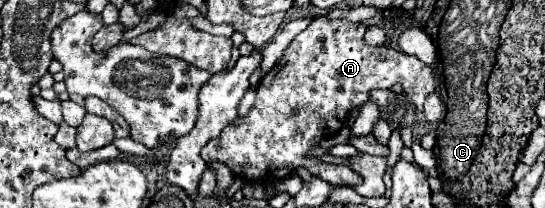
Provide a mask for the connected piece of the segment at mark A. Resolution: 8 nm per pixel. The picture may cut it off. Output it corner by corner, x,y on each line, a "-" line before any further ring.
316,18
304,32
300,32
290,46
284,50
282,60
260,80
260,86
256,88
256,102
250,108
248,116
236,118
232,124
228,124
216,140
210,140
202,148
202,156
206,162
220,160
224,162
234,176
258,182
262,186
272,186
278,180
288,178
294,174
298,166
304,166
310,170
310,174
324,178
332,184
360,184
362,178
350,170
348,166
334,166
334,164
324,164
318,162
316,158
306,158
306,152
316,148
322,138
328,134
336,134
346,122
348,112
364,104
368,100
368,92
372,88
390,88
394,84
402,84
406,96
418,106
416,110
423,112
426,94
434,92
434,74
432,68
422,64
420,60
412,60
408,54
402,54
394,48
384,48
384,46
368,46
362,38
362,24
352,24
348,20
332,20
332,18

